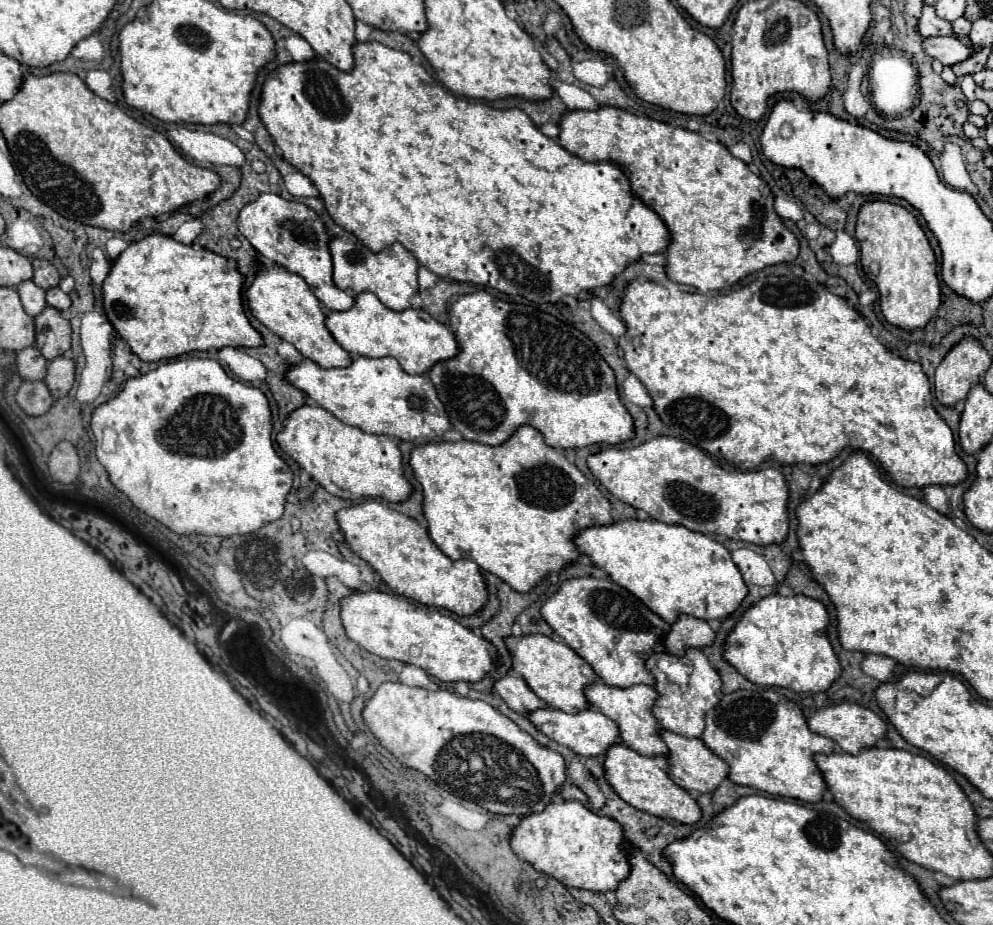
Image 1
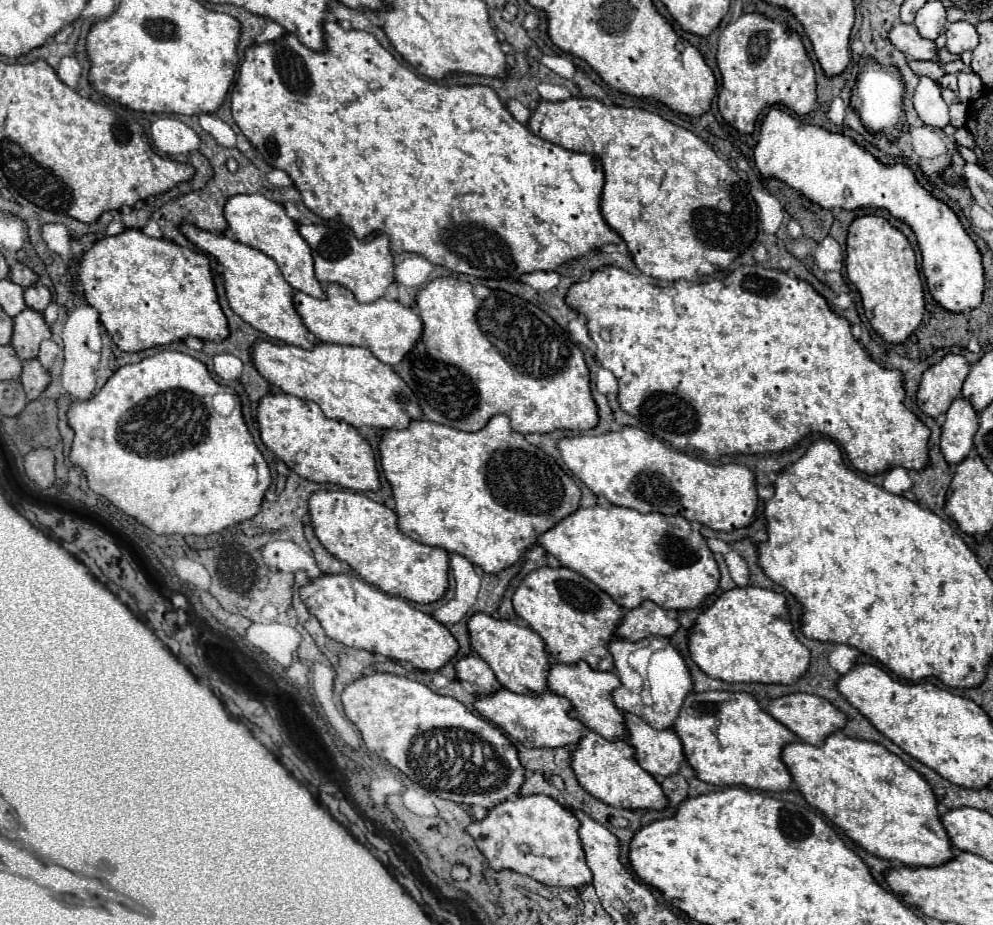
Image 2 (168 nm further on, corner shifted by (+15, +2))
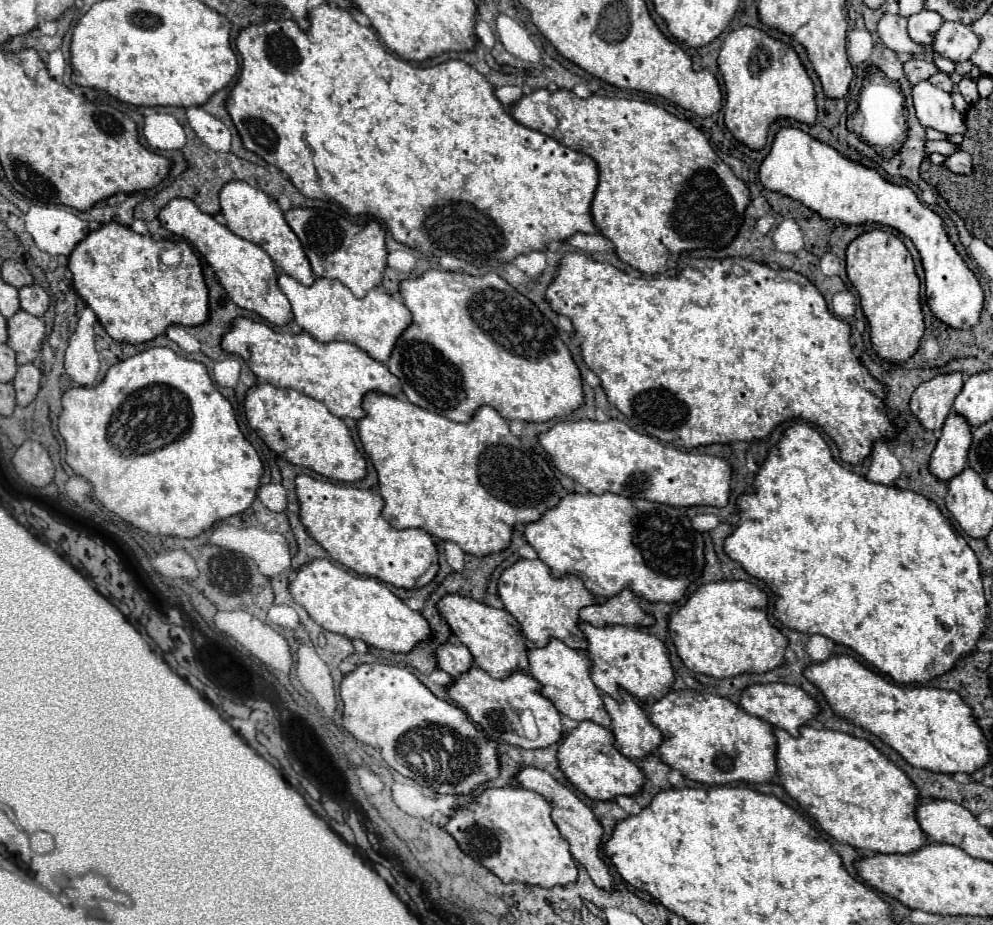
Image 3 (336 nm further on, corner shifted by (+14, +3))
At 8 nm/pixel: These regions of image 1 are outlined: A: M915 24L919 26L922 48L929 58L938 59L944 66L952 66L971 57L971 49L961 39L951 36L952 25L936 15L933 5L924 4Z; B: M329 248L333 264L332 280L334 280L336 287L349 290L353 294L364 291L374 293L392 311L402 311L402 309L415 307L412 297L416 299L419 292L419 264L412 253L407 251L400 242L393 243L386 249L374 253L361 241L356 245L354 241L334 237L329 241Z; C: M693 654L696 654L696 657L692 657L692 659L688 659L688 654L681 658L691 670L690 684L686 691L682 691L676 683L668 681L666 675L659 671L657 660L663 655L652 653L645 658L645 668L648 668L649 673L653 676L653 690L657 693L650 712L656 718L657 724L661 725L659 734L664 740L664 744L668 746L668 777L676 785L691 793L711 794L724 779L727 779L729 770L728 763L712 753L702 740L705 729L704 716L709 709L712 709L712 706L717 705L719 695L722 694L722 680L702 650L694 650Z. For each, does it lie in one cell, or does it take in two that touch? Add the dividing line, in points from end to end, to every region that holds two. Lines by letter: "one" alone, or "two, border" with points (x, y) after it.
A: two, border (950, 35), (932, 35), (923, 38)
B: one
C: two, border (661, 728), (663, 727), (684, 736), (701, 738)

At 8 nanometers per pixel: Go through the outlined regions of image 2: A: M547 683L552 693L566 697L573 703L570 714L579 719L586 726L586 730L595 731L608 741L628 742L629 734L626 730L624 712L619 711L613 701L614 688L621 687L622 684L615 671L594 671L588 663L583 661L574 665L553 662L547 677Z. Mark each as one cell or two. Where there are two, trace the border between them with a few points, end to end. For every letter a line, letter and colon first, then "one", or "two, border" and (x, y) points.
A: one

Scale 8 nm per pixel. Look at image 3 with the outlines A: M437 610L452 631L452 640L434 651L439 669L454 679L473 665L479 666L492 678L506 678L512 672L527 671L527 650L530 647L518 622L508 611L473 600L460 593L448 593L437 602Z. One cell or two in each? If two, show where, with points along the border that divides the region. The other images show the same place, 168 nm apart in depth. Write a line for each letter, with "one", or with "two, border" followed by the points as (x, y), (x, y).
A: two, border (453, 639), (458, 640), (467, 649), (473, 664)

